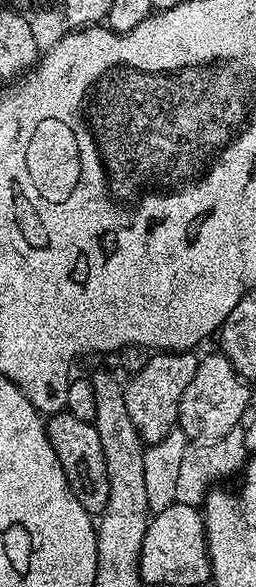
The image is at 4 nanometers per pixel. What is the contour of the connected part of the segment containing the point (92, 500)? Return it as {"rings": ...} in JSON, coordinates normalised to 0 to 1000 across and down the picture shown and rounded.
{"rings":[[[258,704],[195,709],[180,722],[207,772],[223,772],[223,785],[238,785],[270,833],[359,881],[398,877],[410,853],[426,847],[426,813],[410,799],[410,772],[395,765],[395,744],[379,744],[371,722],[301,717],[301,710]]]}

